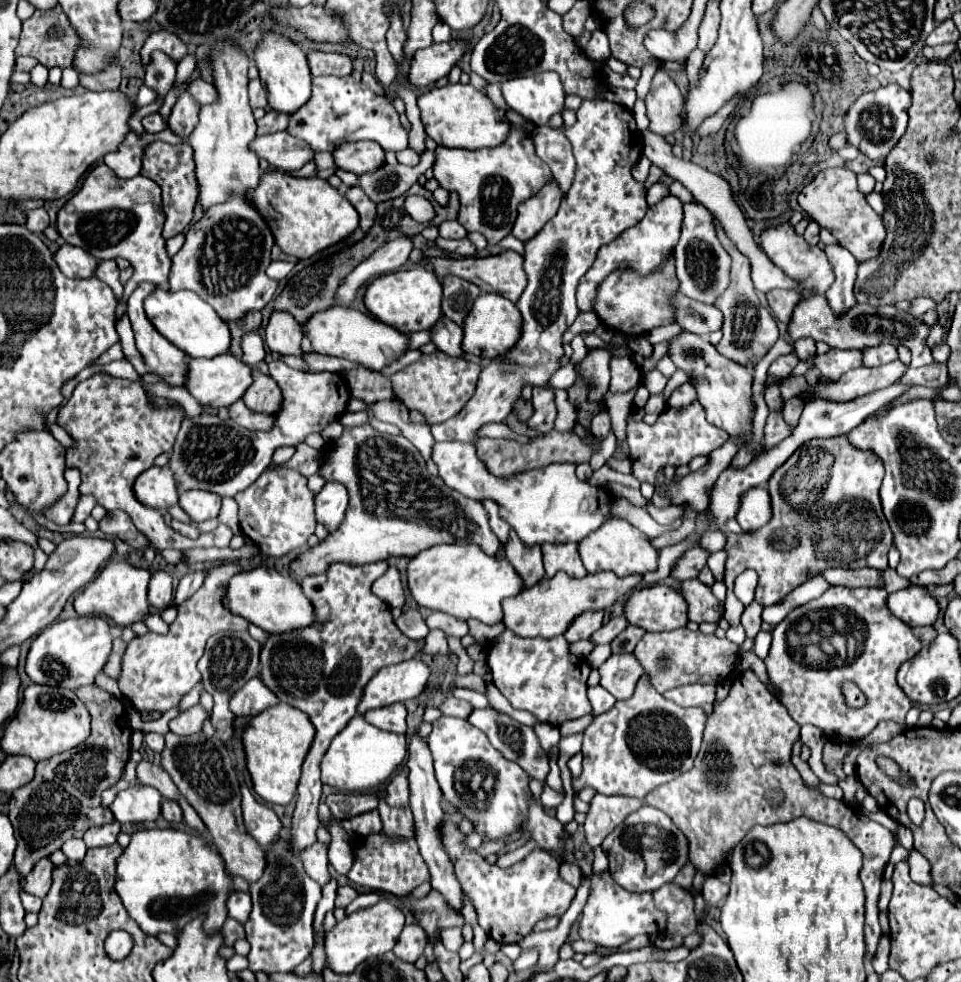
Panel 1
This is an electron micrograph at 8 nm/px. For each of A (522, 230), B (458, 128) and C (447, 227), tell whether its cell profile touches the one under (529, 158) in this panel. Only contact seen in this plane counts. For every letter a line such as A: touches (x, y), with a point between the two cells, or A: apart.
A: touches (523, 202)
B: touches (478, 148)
C: touches (462, 225)

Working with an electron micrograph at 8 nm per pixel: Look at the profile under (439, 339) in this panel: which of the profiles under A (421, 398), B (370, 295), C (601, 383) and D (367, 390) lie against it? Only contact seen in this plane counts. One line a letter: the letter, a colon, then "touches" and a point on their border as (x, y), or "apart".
A: touches (449, 354)
B: touches (435, 323)
C: apart
D: apart

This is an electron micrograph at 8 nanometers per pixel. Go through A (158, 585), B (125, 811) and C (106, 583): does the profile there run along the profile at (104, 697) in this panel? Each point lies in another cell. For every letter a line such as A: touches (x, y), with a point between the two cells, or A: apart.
A: apart
B: touches (112, 813)
C: apart

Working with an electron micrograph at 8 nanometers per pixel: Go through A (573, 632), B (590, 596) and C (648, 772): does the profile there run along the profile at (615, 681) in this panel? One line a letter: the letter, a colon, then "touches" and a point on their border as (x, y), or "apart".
A: apart
B: apart
C: touches (634, 689)

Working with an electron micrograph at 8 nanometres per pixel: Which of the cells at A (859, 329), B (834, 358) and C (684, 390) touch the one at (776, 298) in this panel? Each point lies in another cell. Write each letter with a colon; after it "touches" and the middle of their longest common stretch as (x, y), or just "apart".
A: touches (792, 312)
B: apart
C: apart

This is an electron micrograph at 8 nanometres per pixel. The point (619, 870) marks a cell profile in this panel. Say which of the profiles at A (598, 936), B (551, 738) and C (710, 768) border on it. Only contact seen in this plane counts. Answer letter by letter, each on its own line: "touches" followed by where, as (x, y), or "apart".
A: touches (624, 888)
B: apart
C: touches (675, 826)

